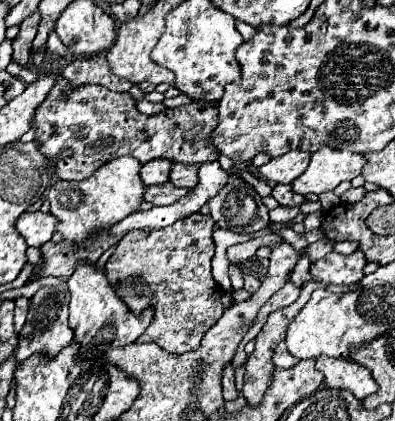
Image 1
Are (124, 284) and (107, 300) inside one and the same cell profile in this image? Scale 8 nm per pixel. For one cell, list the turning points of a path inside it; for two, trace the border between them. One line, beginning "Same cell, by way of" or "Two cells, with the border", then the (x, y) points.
Two cells, with the border (104, 269), (105, 276), (115, 289), (117, 296), (129, 307), (133, 314), (142, 315), (149, 308), (152, 308), (152, 311), (154, 311)

